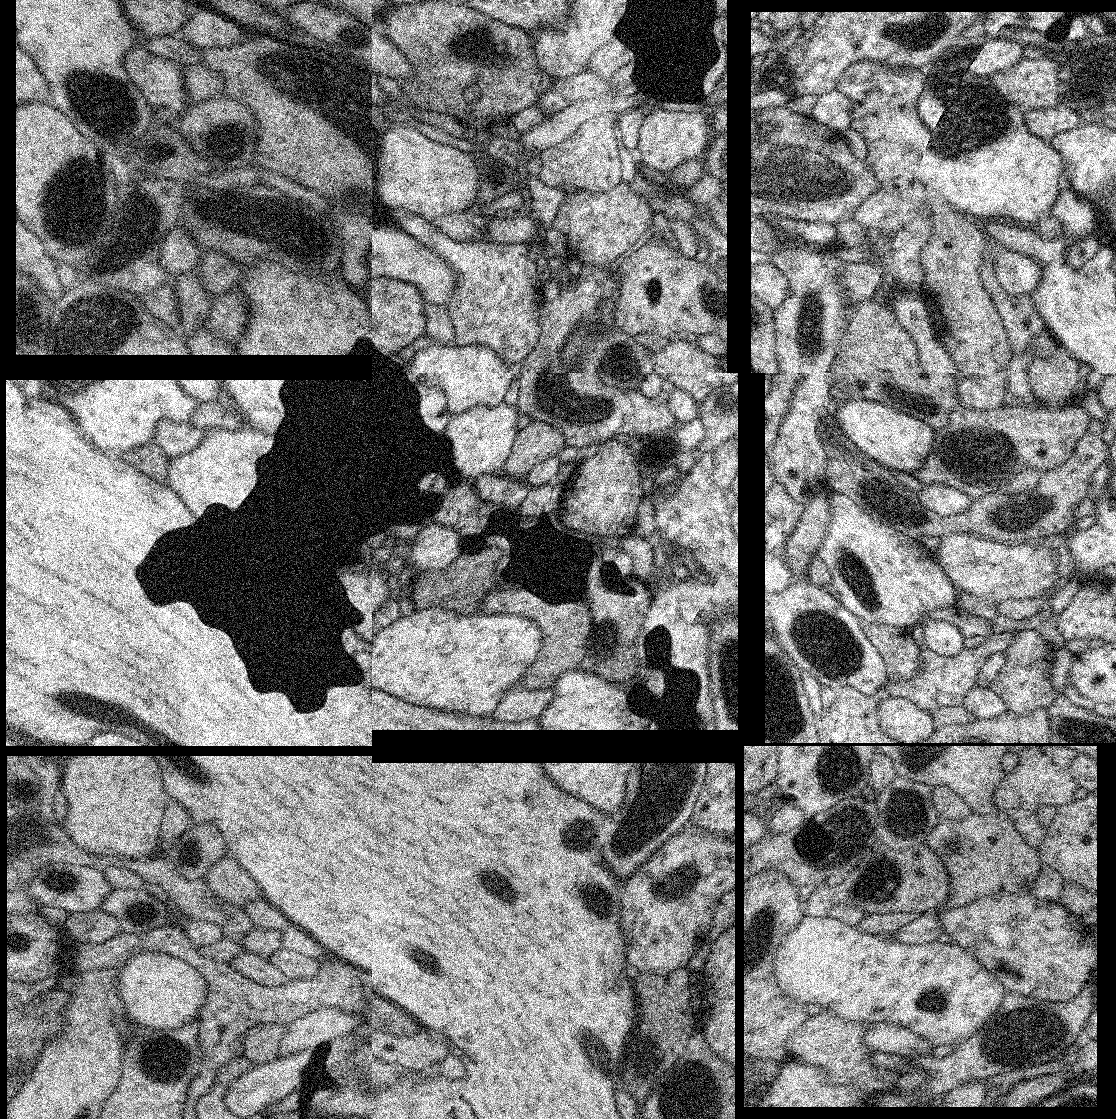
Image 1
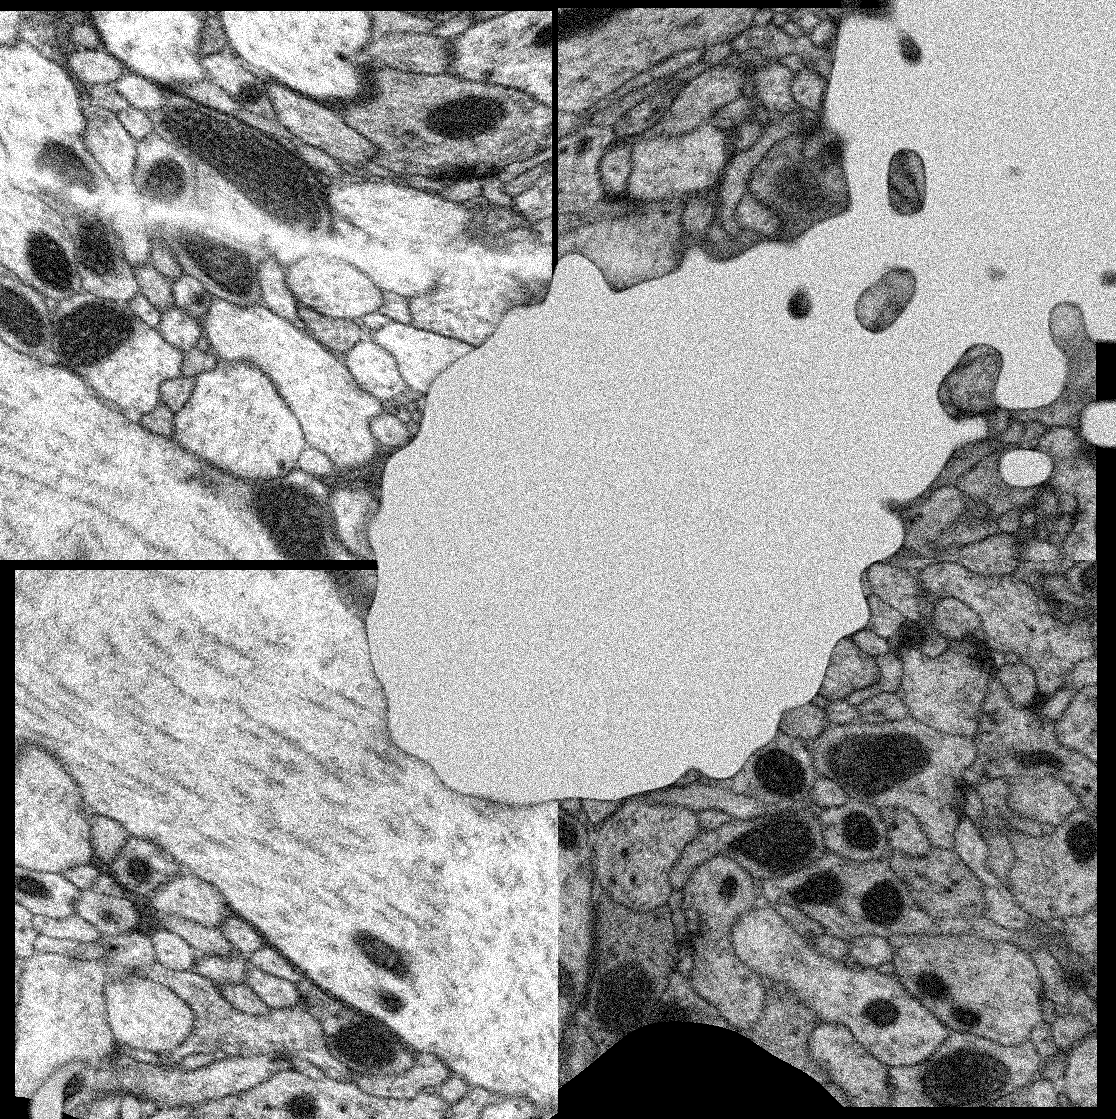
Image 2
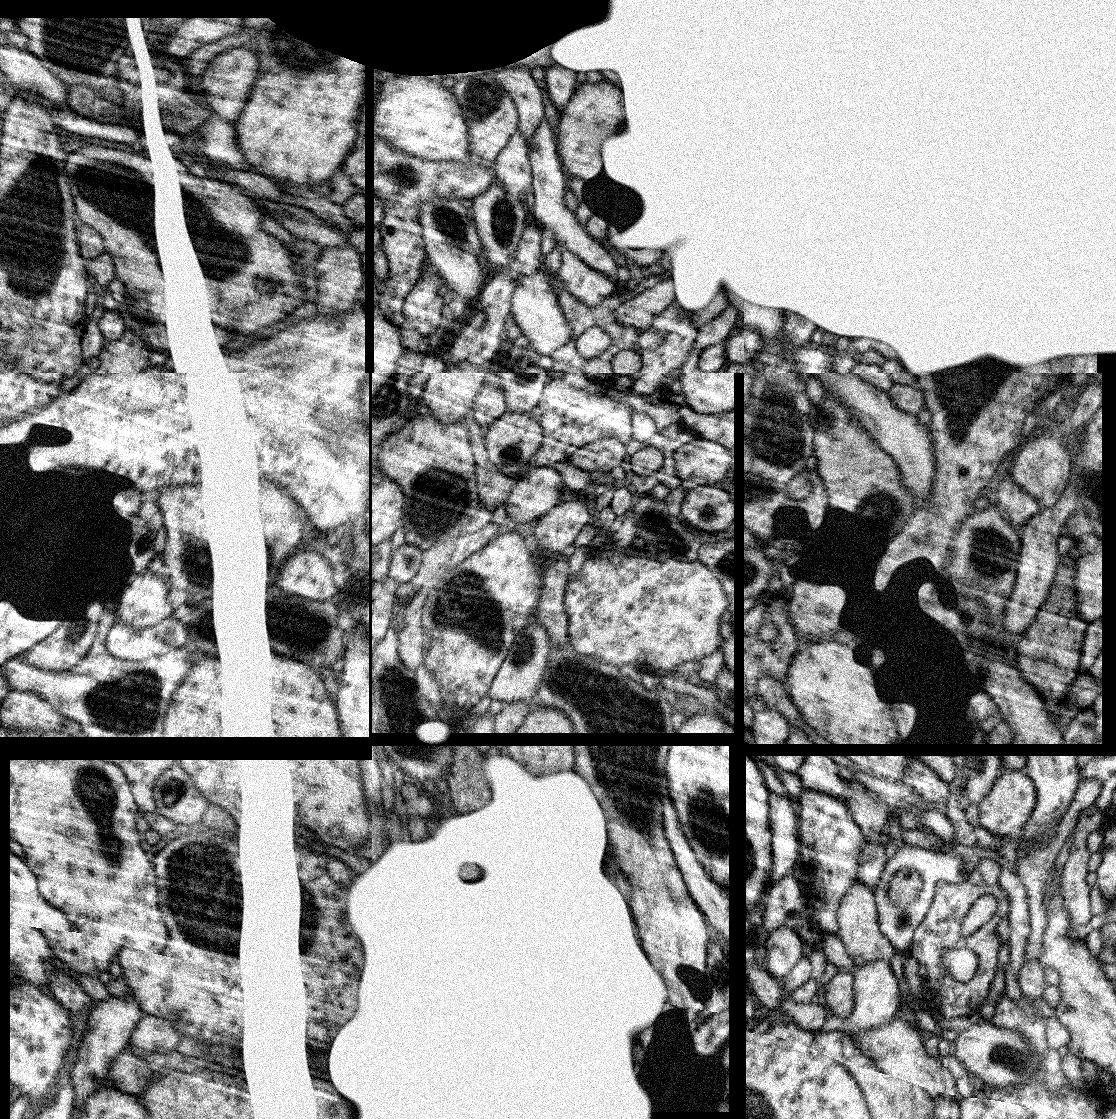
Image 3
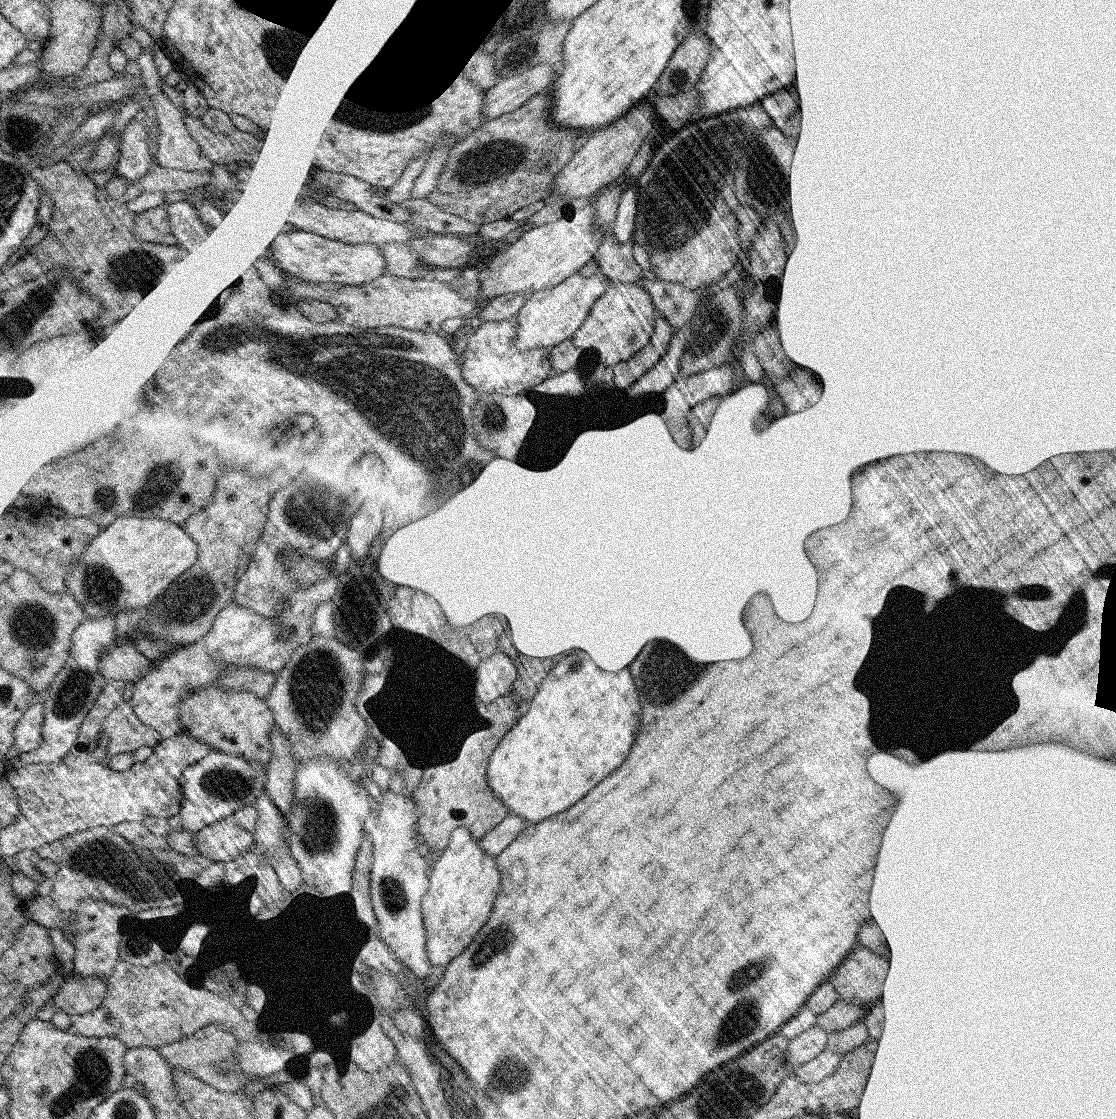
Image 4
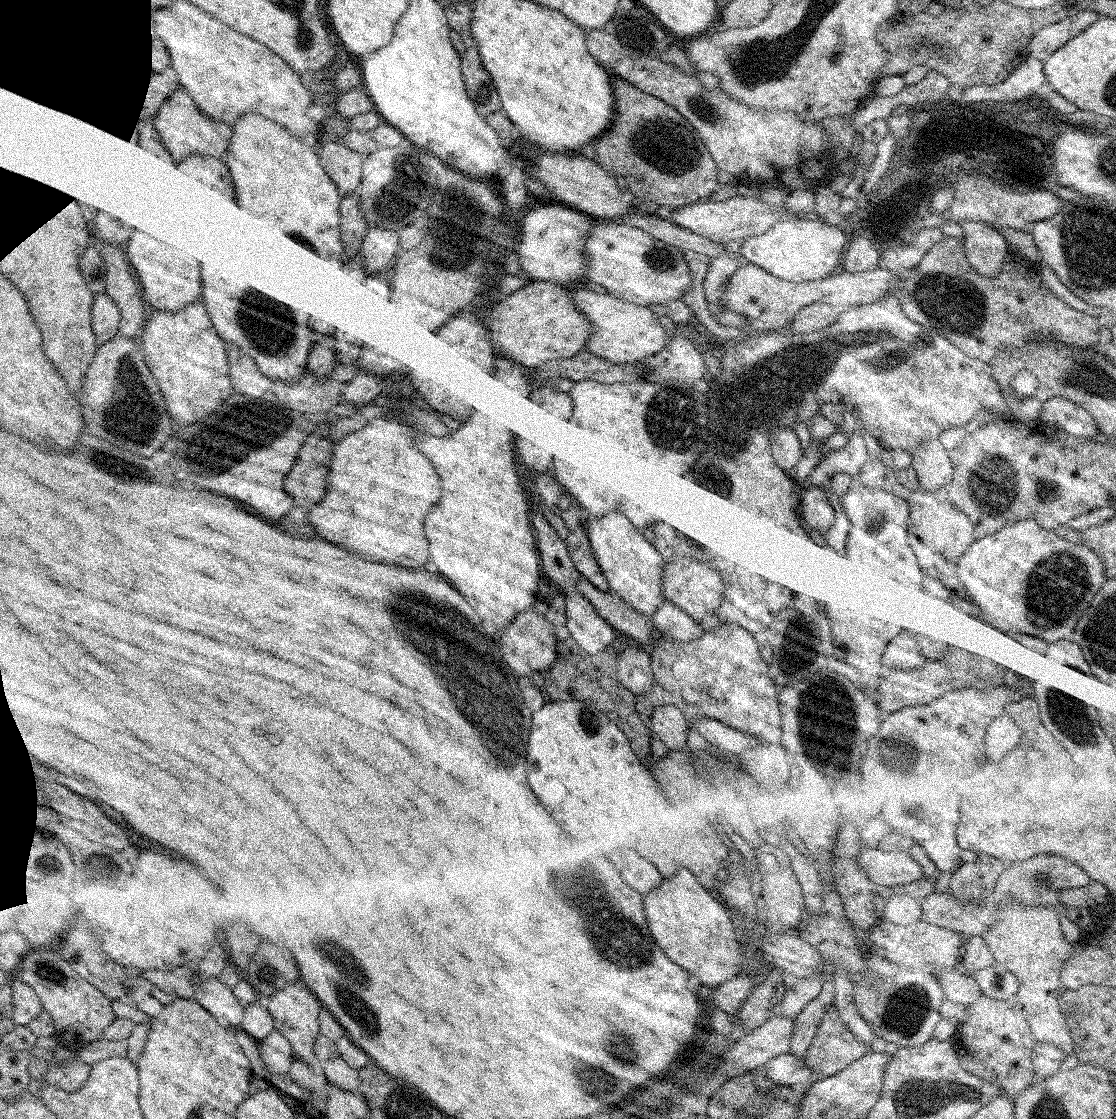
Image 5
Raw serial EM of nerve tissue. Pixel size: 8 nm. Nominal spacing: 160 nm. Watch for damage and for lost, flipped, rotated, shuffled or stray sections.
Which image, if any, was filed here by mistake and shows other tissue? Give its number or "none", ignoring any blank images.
3

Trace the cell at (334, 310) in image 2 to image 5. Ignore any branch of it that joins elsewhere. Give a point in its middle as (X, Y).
(534, 323)

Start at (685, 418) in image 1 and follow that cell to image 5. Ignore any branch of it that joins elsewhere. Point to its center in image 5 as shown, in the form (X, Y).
(814, 506)

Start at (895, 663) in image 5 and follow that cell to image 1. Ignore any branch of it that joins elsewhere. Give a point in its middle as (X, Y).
(881, 574)

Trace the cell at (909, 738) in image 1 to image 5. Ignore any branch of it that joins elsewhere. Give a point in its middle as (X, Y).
(885, 869)

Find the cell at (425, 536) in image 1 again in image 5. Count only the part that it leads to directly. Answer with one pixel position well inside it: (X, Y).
(584, 625)

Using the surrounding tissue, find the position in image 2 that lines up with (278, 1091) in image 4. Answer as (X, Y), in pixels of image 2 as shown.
(721, 960)

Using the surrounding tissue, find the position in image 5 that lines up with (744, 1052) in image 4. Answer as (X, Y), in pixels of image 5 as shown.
(384, 1075)

